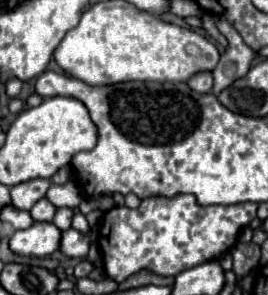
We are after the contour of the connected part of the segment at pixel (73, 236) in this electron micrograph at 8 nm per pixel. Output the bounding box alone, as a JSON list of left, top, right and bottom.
[60,229,96,259]

